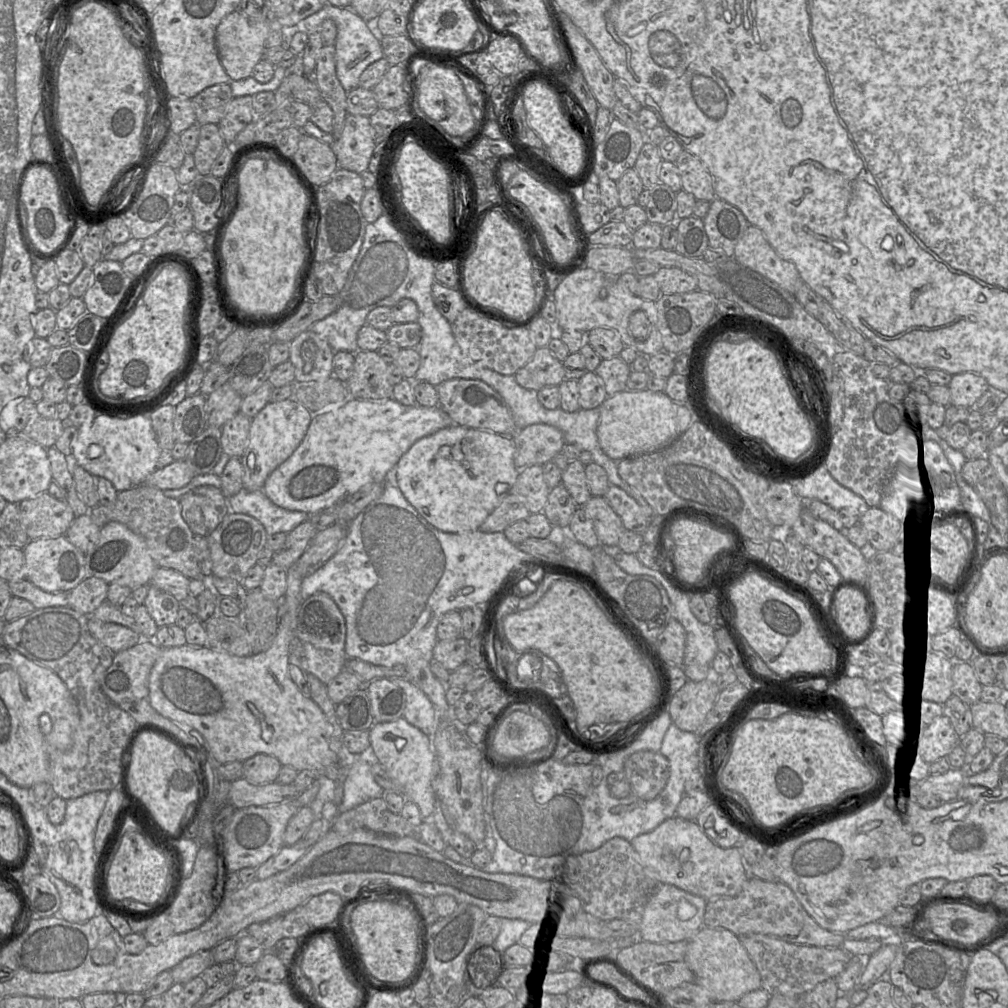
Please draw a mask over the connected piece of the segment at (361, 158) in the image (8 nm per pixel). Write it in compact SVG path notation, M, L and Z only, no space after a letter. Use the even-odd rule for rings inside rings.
M348 114L332 145L338 167L358 174L368 170L375 149L374 131L368 116Z

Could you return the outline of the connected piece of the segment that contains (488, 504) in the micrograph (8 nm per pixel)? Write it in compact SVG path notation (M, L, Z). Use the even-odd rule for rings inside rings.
M457 424L416 441L396 464L397 486L408 502L435 528L446 532L478 530L503 499L513 492L519 469L514 463L515 446L510 436Z

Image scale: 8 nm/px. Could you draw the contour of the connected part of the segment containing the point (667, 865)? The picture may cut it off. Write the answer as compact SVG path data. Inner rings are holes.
M671 817L654 830L638 835L630 843L649 877L657 883L674 885L706 900L736 896L750 878L739 847L722 848L716 845L695 820Z

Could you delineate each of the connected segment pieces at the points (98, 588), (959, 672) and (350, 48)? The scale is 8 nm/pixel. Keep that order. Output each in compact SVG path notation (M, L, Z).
M85 578L68 593L68 607L90 617L93 612L107 601L108 586L99 578Z
M970 661L953 662L952 695L971 706L980 701L982 686Z
M324 4L322 9L302 20L296 30L303 30L309 34L320 32L320 25L326 19L332 19L337 26L337 36L334 43L336 76L346 92L359 85L359 77L372 63L383 58L381 42L370 29L367 22L357 15L350 7L334 7Z

